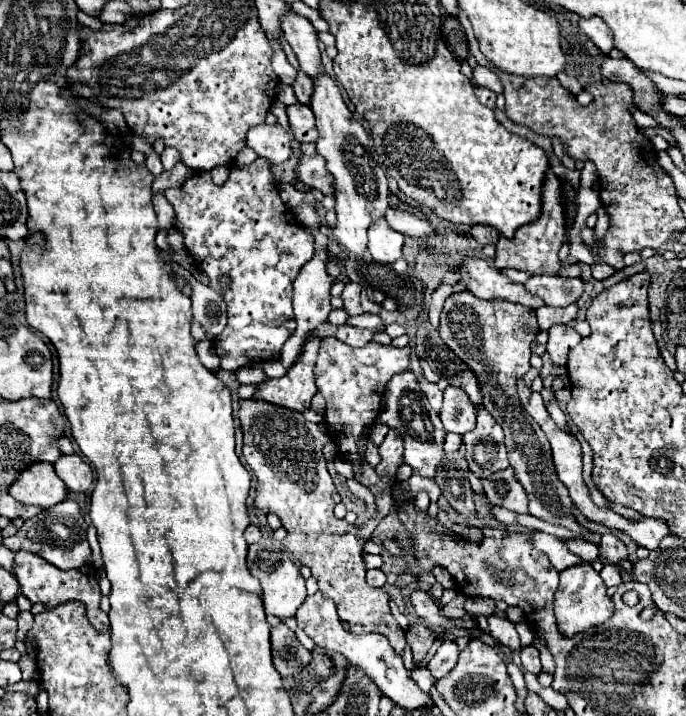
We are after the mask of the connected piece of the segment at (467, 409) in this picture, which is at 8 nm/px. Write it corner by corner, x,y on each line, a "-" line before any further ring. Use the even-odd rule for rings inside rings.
448,386
444,390
444,404
440,410
440,418
446,432
466,434
476,426
476,406
460,388

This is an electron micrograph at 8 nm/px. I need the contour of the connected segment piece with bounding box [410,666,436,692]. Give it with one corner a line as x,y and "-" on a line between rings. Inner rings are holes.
414,668
412,670
412,674
410,674
412,678
414,678
414,682
424,690
424,692
430,692
430,688
434,686
434,676
430,676
430,670
428,668

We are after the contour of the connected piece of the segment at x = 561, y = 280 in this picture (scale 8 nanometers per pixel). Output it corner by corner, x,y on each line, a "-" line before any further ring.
532,276
526,282
526,288
540,296
548,306
570,306
580,300
584,292
584,284
580,278
564,278
564,276

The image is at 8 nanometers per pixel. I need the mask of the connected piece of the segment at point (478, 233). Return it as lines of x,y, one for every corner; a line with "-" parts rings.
484,224
472,226
470,234
476,238
476,242
480,246
484,246
484,244
496,244
498,242
498,230
492,228
492,226
484,226

